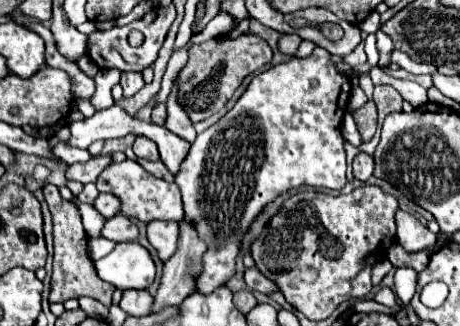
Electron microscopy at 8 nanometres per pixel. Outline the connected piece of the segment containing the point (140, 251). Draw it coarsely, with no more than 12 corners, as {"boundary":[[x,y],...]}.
{"boundary":[[117,243],[95,261],[117,289],[147,289],[155,279],[149,251]]}

